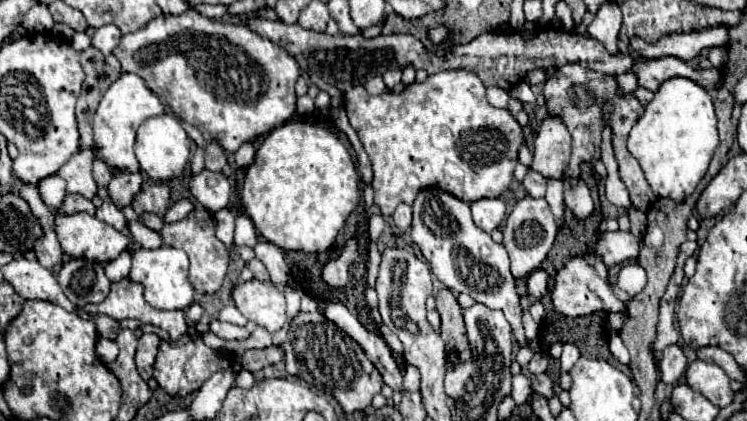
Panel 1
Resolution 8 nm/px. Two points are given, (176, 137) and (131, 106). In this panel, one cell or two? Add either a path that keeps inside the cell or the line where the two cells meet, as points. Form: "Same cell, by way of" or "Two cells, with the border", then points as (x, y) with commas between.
Two cells, with the border (140, 171), (140, 165), (135, 155), (138, 128), (148, 118), (161, 116), (168, 112)

